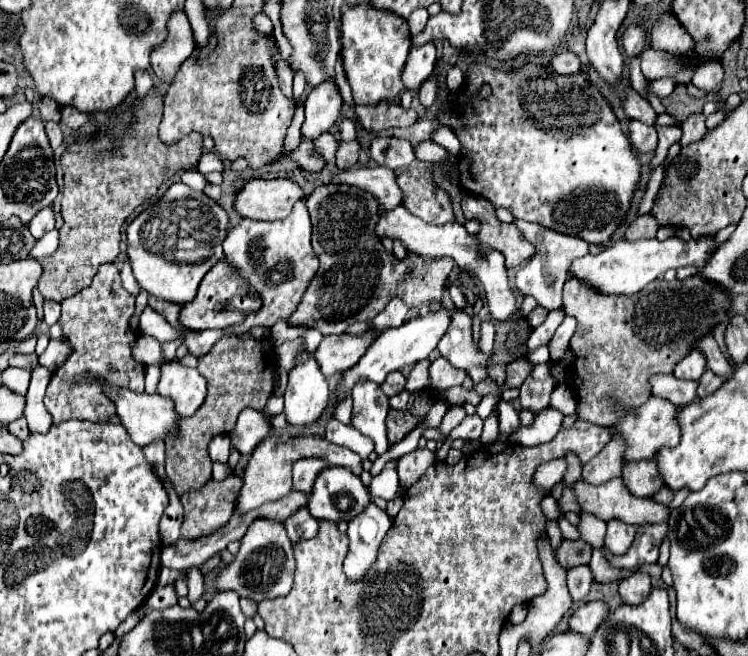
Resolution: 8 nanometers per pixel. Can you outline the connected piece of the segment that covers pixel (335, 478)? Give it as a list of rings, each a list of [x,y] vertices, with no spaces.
[[[328,466],[324,468],[324,472],[320,472],[320,476],[316,476],[316,484],[312,486],[312,494],[308,498],[308,510],[316,520],[332,520],[332,522],[346,520],[348,522],[350,518],[358,516],[368,502],[370,502],[370,492],[356,474],[352,474],[350,470],[342,466]]]

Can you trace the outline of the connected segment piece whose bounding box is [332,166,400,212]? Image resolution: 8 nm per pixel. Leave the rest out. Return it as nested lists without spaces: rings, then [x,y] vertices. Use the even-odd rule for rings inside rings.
[[[384,166],[344,170],[332,176],[332,184],[348,184],[364,192],[372,192],[382,212],[388,212],[400,204],[400,188],[396,184],[396,174]]]

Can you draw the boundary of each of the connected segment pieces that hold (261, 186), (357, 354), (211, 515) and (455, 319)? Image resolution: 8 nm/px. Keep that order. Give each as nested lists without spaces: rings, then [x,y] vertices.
[[[250,180],[238,194],[234,208],[240,216],[252,220],[280,220],[290,214],[294,202],[304,200],[304,190],[288,180]]]
[[[372,328],[362,336],[352,336],[352,334],[324,336],[320,346],[314,352],[314,358],[320,364],[320,370],[324,376],[340,374],[352,368],[362,358],[362,354],[368,350],[372,342],[374,342]]]
[[[228,476],[222,482],[210,480],[208,484],[204,484],[204,488],[186,492],[182,496],[182,538],[196,540],[224,528],[232,516],[232,508],[236,508],[236,496],[240,494],[240,488],[242,478]]]
[[[444,290],[442,303],[452,310],[452,324],[450,330],[440,340],[437,349],[440,356],[444,356],[452,366],[468,372],[474,386],[480,384],[488,376],[488,366],[492,362],[492,356],[484,354],[480,346],[472,338],[472,318],[464,312],[458,312],[452,304],[448,290]]]

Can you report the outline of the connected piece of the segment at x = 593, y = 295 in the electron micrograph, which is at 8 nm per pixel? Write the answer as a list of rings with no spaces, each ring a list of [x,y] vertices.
[[[692,276],[684,282],[654,280],[652,284],[648,284],[648,288],[632,296],[600,296],[596,290],[574,278],[566,280],[564,310],[578,322],[576,334],[572,336],[572,350],[576,354],[576,360],[572,362],[572,368],[568,368],[568,374],[574,382],[572,392],[578,404],[580,420],[588,420],[592,424],[608,428],[618,420],[618,414],[612,412],[616,410],[616,402],[626,404],[628,408],[642,406],[652,394],[648,382],[650,376],[672,374],[674,366],[692,350],[692,344],[698,338],[712,332],[718,322],[728,320],[728,306],[730,294],[724,288],[710,284],[700,276]]]

